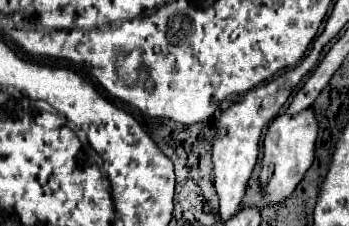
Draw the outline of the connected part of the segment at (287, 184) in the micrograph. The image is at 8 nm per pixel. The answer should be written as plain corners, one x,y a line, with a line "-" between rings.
305,109
297,115
283,113
269,123
267,135
263,141
263,161
259,171
259,185
263,187
263,195
269,207
285,201
295,191
305,171
313,163
315,139
317,139
317,121
311,109

